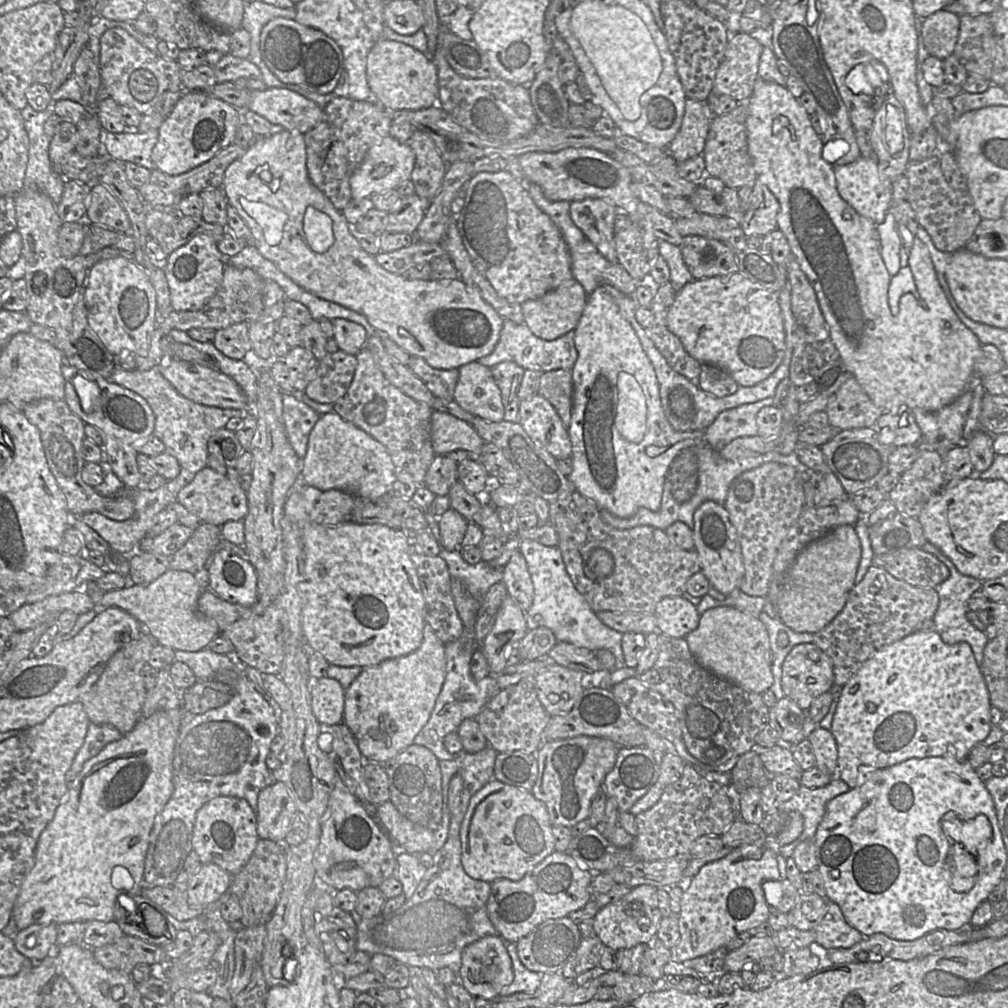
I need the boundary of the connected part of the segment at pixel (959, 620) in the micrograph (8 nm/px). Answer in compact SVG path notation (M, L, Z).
M926 542L921 548L922 550L936 556L949 569L949 577L935 587L939 595L939 606L933 617L935 630L939 633L943 642L949 645L954 645L960 642L968 643L972 648L976 662L981 670L981 664L984 657L984 649L989 639L985 633L980 631L969 622L967 613L970 611L968 607L968 600L975 591L981 589L982 582L974 577L961 574L957 570L954 563L933 544Z

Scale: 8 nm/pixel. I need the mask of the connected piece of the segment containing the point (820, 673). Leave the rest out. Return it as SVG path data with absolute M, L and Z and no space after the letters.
M814 643L796 645L783 662L781 686L785 697L793 700L802 710L808 710L815 698L834 687L832 660Z

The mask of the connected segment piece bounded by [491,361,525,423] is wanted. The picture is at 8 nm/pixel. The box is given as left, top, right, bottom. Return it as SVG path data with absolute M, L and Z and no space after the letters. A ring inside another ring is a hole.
M504 361L491 367L491 372L501 391L504 405L504 420L519 423L518 392L524 376L521 366L512 361Z

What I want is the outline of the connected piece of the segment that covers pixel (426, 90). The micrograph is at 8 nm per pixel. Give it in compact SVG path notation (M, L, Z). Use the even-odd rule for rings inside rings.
M381 38L367 56L366 77L378 103L389 110L422 110L437 103L437 68L429 55L401 42Z

